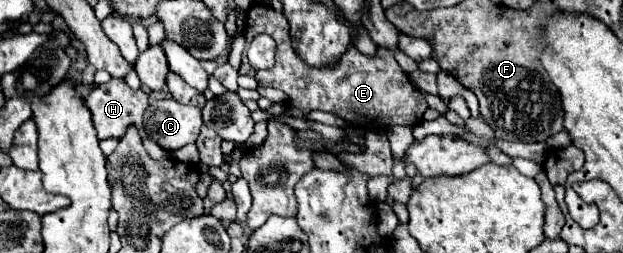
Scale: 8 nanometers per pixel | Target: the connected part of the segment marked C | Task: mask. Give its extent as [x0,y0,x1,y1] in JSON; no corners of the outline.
[145,99,203,151]

